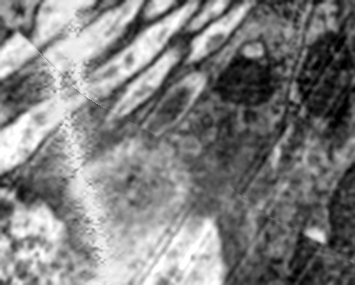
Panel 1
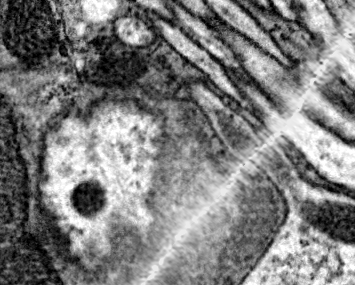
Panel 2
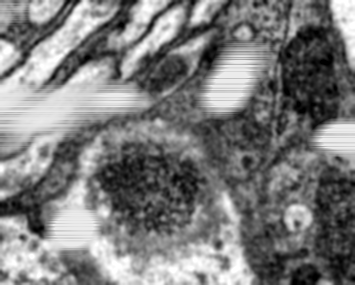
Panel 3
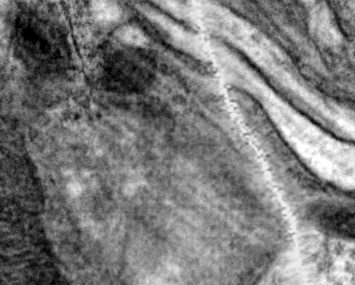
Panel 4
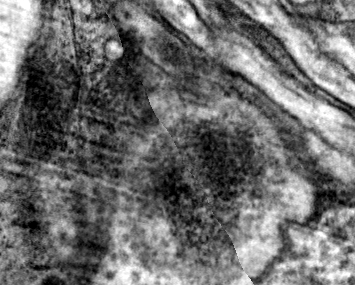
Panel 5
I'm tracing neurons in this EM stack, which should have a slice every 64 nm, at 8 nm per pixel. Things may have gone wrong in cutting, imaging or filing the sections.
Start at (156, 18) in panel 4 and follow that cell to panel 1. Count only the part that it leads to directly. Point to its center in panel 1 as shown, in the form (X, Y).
(202, 44)

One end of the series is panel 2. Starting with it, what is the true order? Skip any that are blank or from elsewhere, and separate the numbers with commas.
2, 4, 1, 3, 5

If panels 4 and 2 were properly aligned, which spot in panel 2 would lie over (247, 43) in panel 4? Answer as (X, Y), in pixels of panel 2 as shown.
(247, 59)

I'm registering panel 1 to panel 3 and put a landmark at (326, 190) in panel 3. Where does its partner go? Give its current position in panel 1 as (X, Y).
(341, 211)

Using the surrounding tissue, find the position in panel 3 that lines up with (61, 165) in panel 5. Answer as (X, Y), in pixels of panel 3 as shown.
(299, 153)

